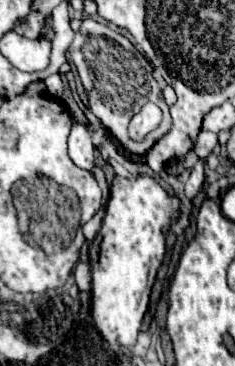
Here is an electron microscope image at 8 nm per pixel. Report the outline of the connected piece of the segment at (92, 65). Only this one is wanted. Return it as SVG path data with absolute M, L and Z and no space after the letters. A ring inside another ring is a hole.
M83 18L81 28L75 32L75 40L69 46L69 54L71 54L71 62L77 66L79 78L83 82L85 92L87 92L91 112L123 144L123 148L127 152L143 156L171 128L169 106L165 104L163 94L157 86L157 80L153 78L151 64L131 46L131 42L127 38L119 36L119 32L111 30L105 24L99 24L93 18ZM117 48L125 48L125 54L117 54ZM93 100L101 100L101 108L93 108ZM149 100L159 102L159 108L163 110L163 124L157 130L153 130L143 142L135 142L127 134L127 124L133 118L133 114L137 112L137 104L143 104ZM125 112L129 112L129 118L125 116Z

